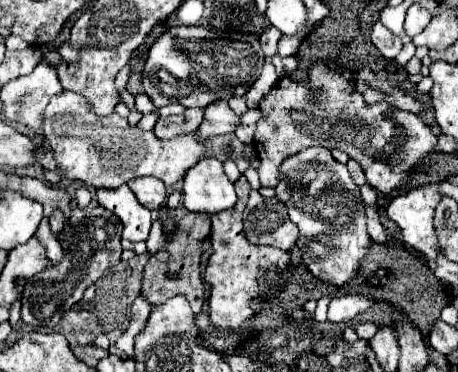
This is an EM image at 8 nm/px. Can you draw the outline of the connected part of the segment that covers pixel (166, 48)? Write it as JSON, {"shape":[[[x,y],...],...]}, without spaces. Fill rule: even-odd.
{"shape":[[[172,26],[148,50],[148,58],[142,72],[142,84],[144,84],[144,92],[150,96],[156,108],[176,102],[186,108],[192,106],[206,108],[216,100],[228,100],[230,96],[244,96],[246,90],[254,84],[254,80],[260,76],[262,64],[264,64],[264,54],[254,34],[242,34],[242,40],[228,40],[228,38],[218,38],[212,30],[206,30],[202,26]],[[218,66],[226,66],[226,72],[218,72]]]}

